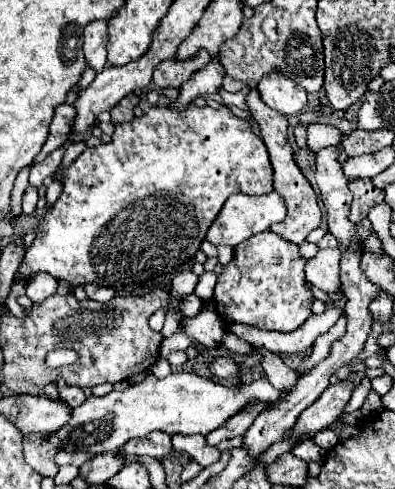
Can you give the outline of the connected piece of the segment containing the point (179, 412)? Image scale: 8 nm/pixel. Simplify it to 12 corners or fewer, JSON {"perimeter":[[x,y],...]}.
{"perimeter":[[191,372],[89,396],[55,434],[67,452],[117,450],[153,430],[209,434],[265,378],[227,388]]}

